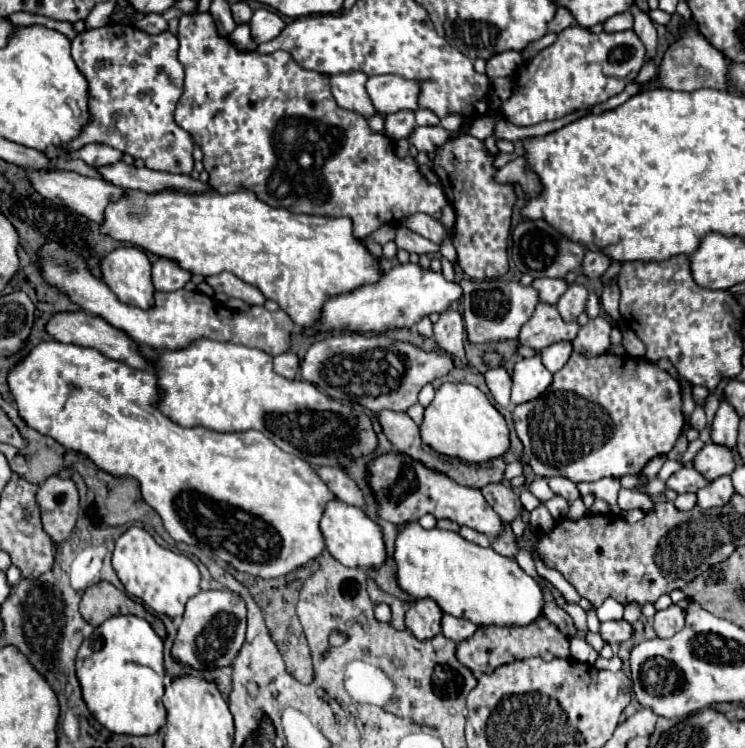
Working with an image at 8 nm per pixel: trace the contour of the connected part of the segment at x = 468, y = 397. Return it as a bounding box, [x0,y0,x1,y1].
[419,383,509,463]

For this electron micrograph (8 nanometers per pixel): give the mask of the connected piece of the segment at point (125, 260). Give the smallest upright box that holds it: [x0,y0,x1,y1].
[99,247,153,309]

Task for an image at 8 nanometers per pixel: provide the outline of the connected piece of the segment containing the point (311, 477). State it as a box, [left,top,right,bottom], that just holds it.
[7,341,333,579]

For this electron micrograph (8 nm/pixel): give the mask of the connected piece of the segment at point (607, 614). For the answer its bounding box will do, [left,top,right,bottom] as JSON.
[597,599,623,621]

